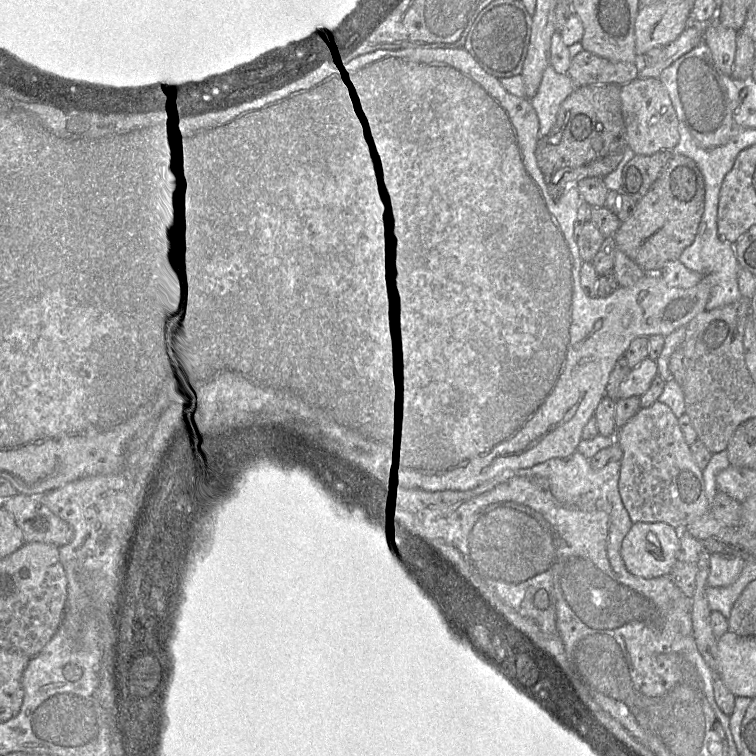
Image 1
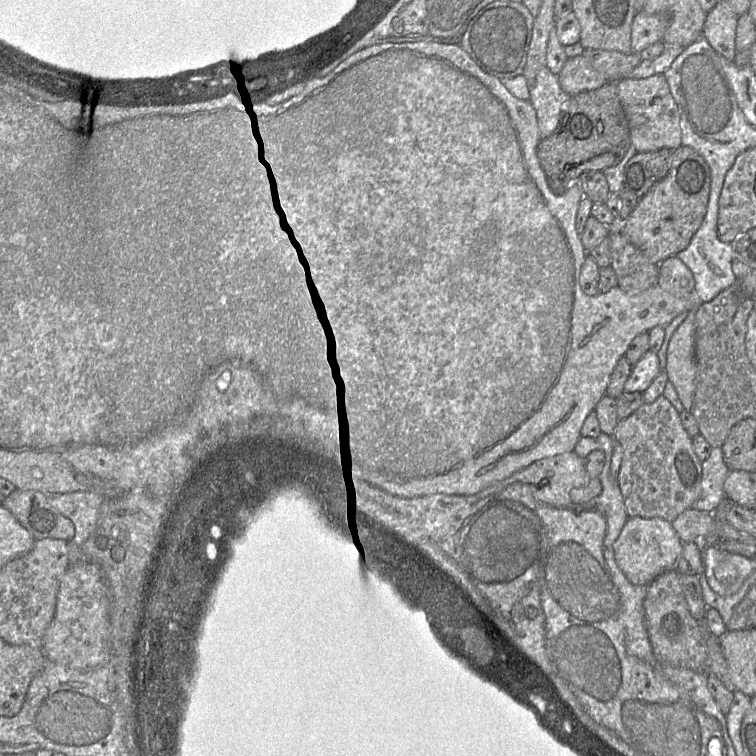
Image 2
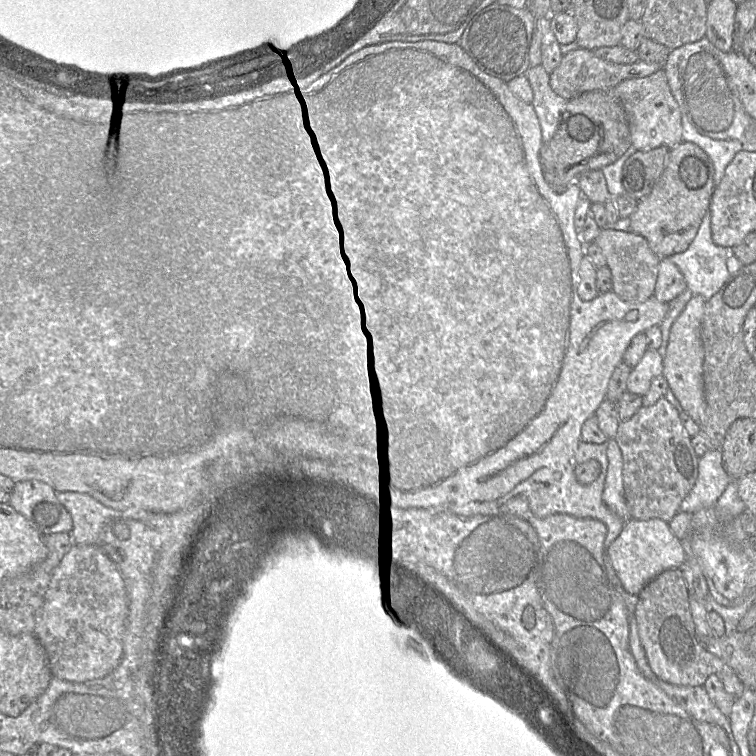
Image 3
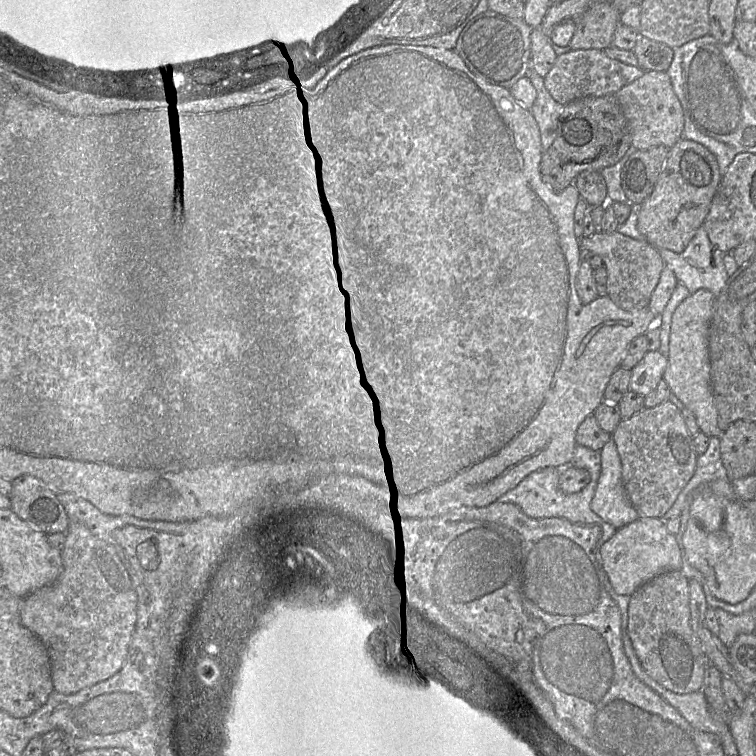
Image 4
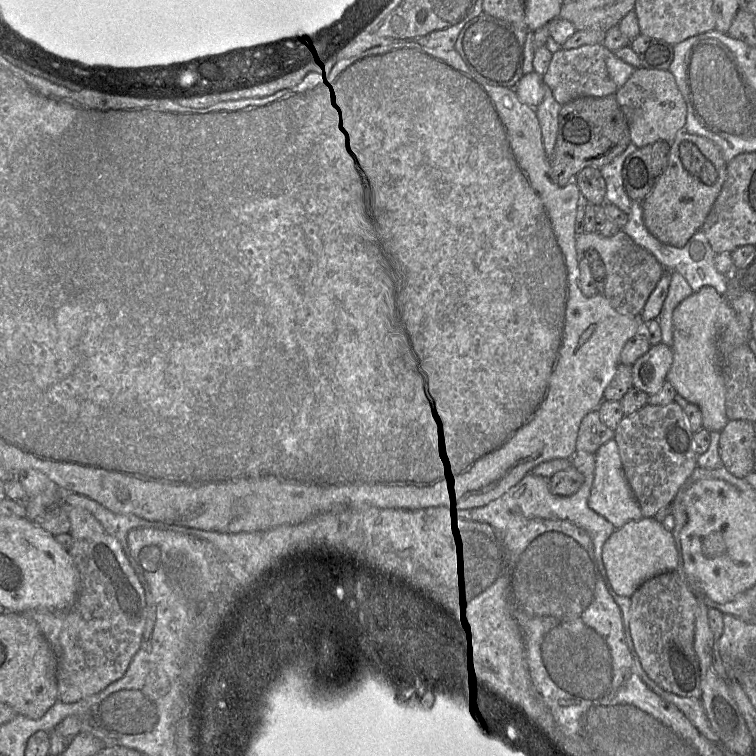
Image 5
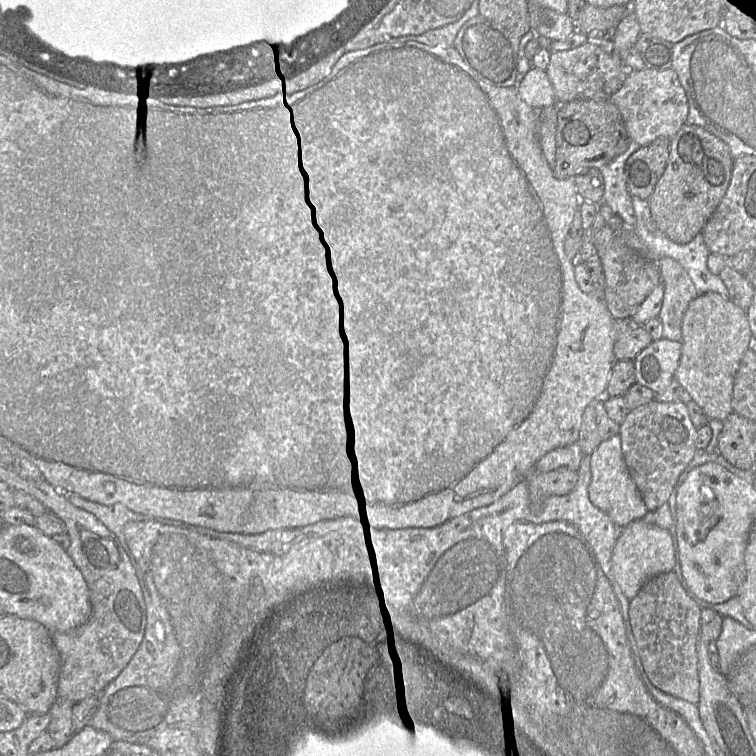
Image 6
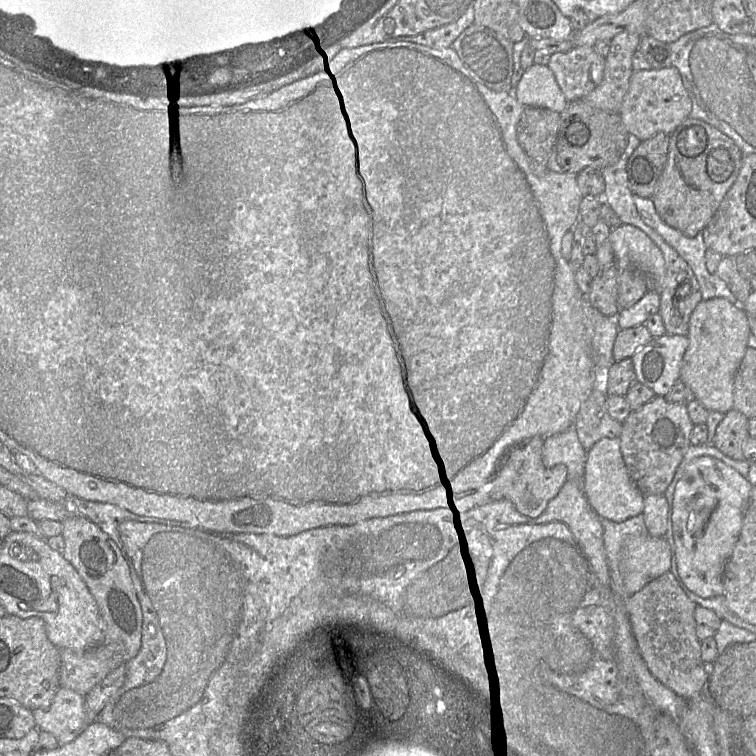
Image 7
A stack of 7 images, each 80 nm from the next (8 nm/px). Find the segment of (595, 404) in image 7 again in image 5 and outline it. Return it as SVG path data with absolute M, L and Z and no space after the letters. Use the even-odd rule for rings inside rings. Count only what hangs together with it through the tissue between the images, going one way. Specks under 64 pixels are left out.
M599 410L591 411L581 421L576 451L595 454L603 444L614 438L614 435L615 431L601 421Z

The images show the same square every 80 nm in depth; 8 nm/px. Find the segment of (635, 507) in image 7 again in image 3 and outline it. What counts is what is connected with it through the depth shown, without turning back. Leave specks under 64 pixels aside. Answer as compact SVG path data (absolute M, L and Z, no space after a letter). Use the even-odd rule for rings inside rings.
M615 439L607 441L608 469L602 494L604 504L625 522L631 519L623 488L623 456Z

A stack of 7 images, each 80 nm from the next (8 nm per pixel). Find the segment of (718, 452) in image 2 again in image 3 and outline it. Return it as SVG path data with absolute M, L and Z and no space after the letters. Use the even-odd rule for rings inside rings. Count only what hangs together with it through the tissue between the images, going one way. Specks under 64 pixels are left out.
M710 448L699 457L696 481L680 504L679 511L693 514L713 508L732 481L723 468L721 448Z

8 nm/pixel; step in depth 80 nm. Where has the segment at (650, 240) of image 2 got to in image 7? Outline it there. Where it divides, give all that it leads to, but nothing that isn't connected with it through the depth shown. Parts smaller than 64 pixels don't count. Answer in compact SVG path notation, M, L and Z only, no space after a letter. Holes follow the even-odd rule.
M685 119L670 134L668 159L651 197L660 218L685 236L701 233L736 181L743 157L736 143L714 126Z

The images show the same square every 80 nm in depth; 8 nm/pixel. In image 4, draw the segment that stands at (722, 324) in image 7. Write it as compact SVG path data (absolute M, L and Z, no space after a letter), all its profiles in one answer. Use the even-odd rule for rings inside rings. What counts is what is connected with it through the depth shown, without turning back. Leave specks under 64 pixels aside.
M699 289L688 296L672 317L668 364L663 379L678 399L692 411L701 432L709 437L721 437L718 411L711 388L710 357L708 349L709 328L716 296L708 289Z

